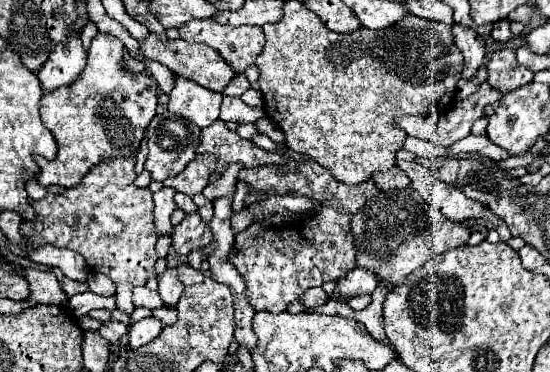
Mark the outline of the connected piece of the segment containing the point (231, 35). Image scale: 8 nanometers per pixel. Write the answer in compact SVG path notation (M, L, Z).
M210 18L192 20L182 26L180 38L186 42L202 42L212 46L234 68L236 74L244 74L248 66L256 62L264 50L266 38L260 26L222 26Z

